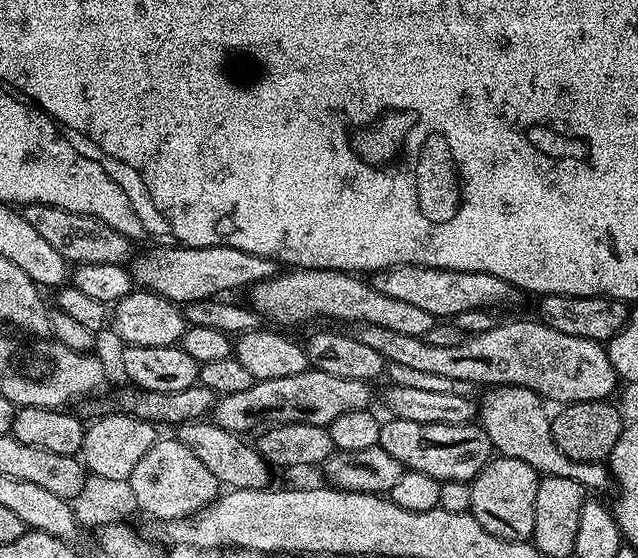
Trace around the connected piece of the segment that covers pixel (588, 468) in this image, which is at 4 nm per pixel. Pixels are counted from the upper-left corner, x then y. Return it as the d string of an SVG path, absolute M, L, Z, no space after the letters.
M522 385L494 387L483 393L486 394L482 397L482 405L480 401L480 424L488 435L495 454L520 459L520 463L528 463L528 467L532 467L542 477L572 479L594 495L602 495L598 493L606 493L610 488L611 492L615 488L616 478L610 472L609 464L601 461L577 461L560 451L552 435L551 414L546 414L547 402L537 393Z

